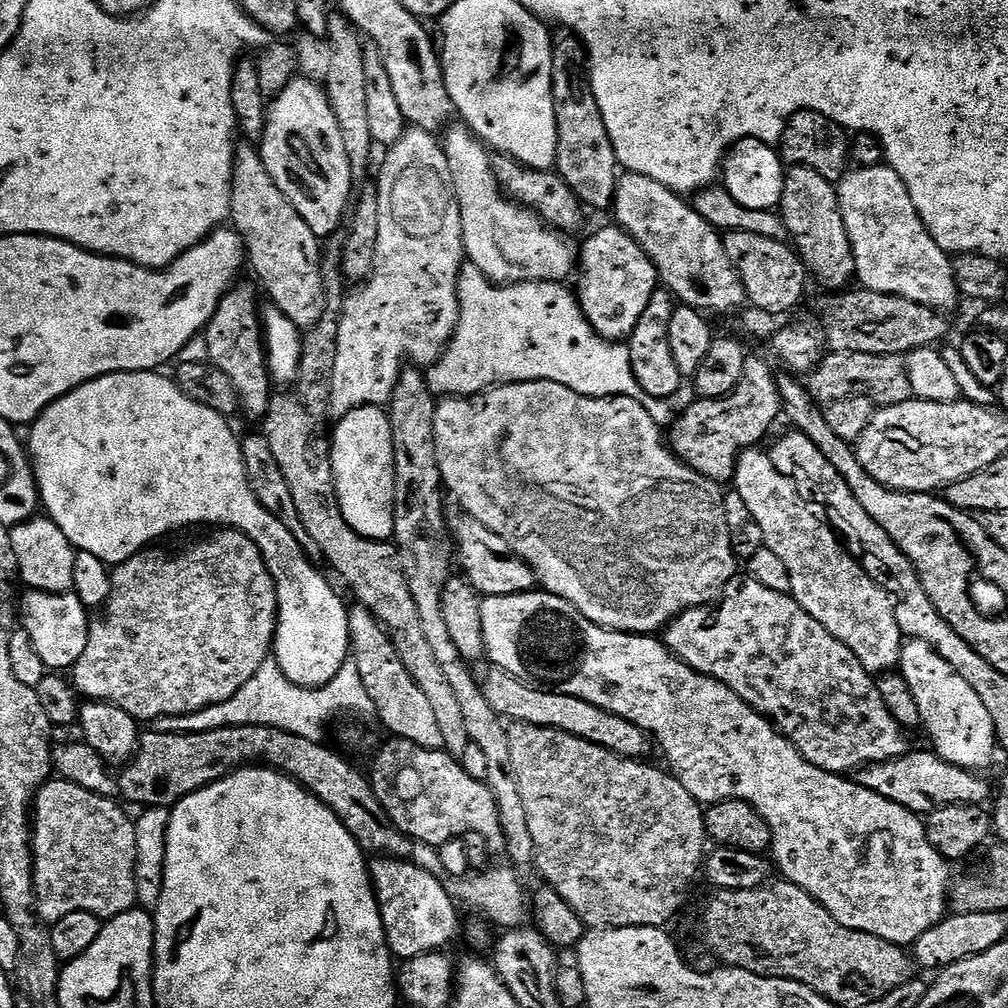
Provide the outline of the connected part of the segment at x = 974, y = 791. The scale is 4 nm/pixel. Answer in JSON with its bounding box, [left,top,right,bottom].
[854,750,989,814]

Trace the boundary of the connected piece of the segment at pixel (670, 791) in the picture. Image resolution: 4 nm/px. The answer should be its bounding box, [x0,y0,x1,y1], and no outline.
[507,722,706,929]

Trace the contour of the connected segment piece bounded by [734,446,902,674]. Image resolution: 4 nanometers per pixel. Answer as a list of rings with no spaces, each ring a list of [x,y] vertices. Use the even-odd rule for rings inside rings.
[[[753,446],[741,452],[736,461],[734,491],[742,494],[750,514],[754,514],[758,526],[762,526],[764,547],[774,550],[774,554],[778,554],[778,558],[782,558],[782,563],[786,565],[792,587],[790,595],[800,603],[802,610],[806,610],[806,614],[822,622],[822,626],[826,626],[826,630],[830,630],[830,634],[834,634],[834,638],[838,638],[842,646],[849,648],[867,672],[879,674],[893,671],[899,665],[902,647],[896,600],[885,585],[877,584],[874,578],[870,578],[863,563],[845,547],[841,537],[828,523],[828,514],[822,505],[806,499],[796,487],[796,481],[783,476],[774,466],[771,455],[767,451],[759,452],[760,450]]]

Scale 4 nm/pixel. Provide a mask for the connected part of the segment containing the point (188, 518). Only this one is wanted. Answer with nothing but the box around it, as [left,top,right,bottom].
[26,370,352,688]

